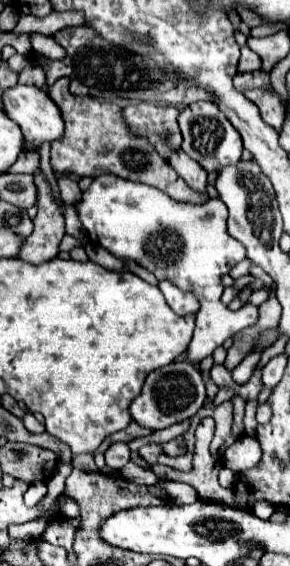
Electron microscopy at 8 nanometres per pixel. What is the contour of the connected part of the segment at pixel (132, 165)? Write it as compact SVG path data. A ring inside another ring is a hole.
M59 78L47 88L47 92L59 107L65 123L65 134L51 144L51 166L57 174L77 174L91 178L97 174L115 174L125 180L159 188L177 202L205 204L209 200L205 192L195 192L189 188L187 182L169 166L169 162L163 160L155 148L151 148L151 144L147 144L147 140L135 136L127 128L119 106L103 104L87 96L73 96L69 92L67 78Z

